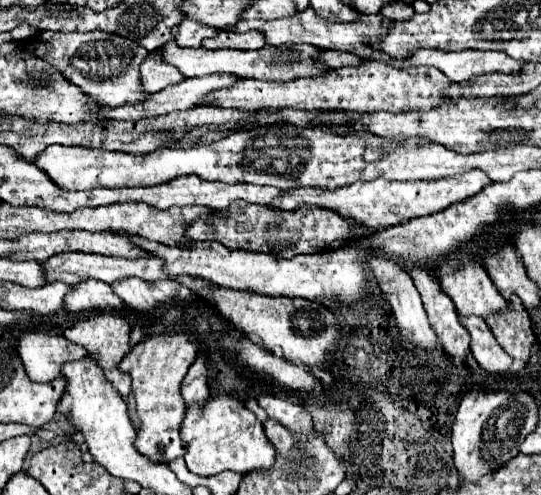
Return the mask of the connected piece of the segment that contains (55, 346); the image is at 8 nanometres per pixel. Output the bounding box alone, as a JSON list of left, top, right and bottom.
[18,332,86,382]

